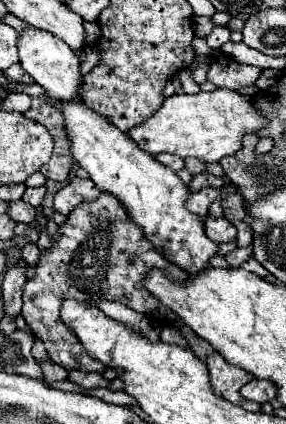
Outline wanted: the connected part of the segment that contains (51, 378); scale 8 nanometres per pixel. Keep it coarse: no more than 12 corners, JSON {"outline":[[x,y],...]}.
{"outline":[[48,360],[38,362],[48,382],[68,378],[66,370]]}

